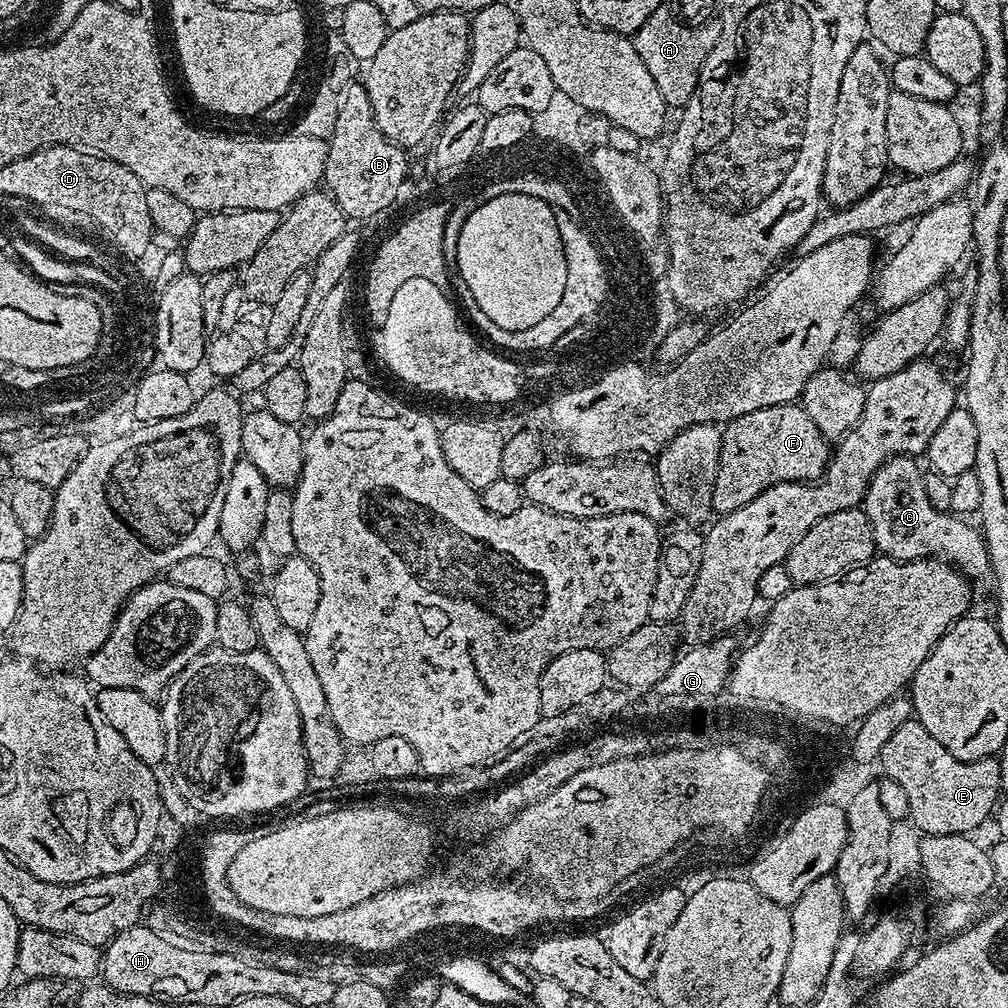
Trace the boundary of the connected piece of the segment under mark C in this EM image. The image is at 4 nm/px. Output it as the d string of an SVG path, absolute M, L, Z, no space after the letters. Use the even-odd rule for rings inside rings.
M892 456L876 471L871 485L862 501L864 513L870 518L874 530L876 547L883 555L893 560L947 560L949 564L960 569L969 581L984 580L992 571L992 560L988 557L988 544L983 531L975 523L969 522L963 515L940 512L926 495L925 469L920 469L921 461L914 456Z

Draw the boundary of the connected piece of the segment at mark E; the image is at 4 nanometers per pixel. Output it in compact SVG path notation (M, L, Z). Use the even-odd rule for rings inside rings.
M908 720L894 735L890 742L881 750L879 763L884 763L887 779L898 782L902 790L906 790L906 796L910 798L910 820L921 828L921 833L929 836L962 836L975 833L975 828L980 828L984 823L989 823L990 817L998 807L998 801L1002 796L1000 786L1000 761L987 756L981 760L959 760L938 742L926 729L920 725L919 720Z

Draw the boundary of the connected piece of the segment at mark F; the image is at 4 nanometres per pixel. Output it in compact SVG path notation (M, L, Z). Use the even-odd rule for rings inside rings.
M799 403L766 406L723 425L718 478L714 482L713 513L725 516L758 494L782 482L815 482L828 471L830 444Z

